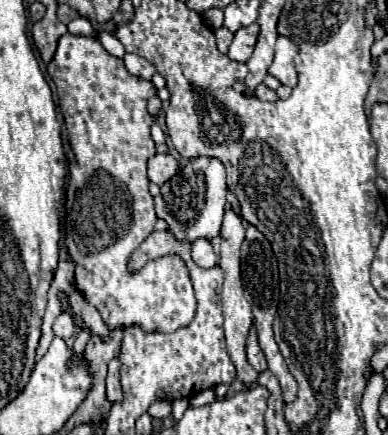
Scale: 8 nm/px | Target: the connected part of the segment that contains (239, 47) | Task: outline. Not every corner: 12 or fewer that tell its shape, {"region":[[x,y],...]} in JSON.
{"region":[[258,24],[234,34],[228,58],[246,62],[254,52]]}

